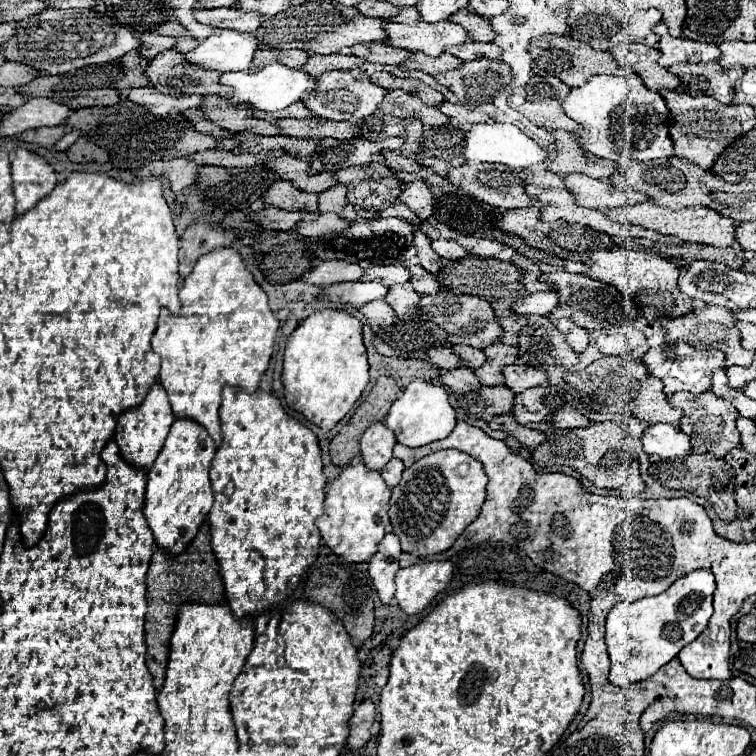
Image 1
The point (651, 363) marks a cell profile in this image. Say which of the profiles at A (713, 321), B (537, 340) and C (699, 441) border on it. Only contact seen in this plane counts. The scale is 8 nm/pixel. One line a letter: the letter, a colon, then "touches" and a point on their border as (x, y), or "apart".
A: touches (703, 348)
B: apart
C: touches (688, 392)

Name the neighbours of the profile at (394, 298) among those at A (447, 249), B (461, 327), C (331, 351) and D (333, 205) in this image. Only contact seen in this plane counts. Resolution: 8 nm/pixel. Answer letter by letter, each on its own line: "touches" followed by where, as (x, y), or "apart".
A: apart
B: touches (418, 307)
C: apart
D: apart

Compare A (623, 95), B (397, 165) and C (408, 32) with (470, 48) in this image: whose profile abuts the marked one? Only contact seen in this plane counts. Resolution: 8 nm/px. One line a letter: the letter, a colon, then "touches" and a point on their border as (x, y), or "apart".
A: apart
B: apart
C: touches (455, 45)

